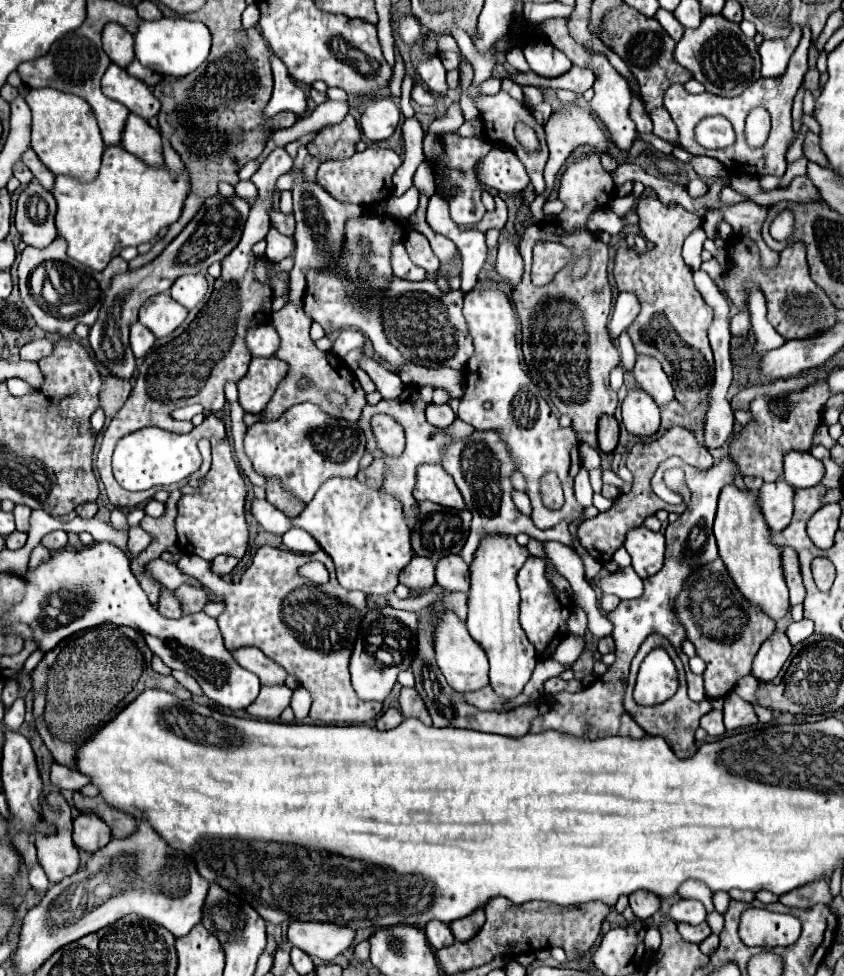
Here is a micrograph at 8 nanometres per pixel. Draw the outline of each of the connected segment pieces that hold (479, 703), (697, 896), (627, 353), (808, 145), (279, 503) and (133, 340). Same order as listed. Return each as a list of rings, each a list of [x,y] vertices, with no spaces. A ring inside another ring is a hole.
[[[490,686],[480,688],[480,690],[476,690],[476,692],[466,692],[466,694],[464,694],[464,700],[466,700],[468,704],[480,708],[480,710],[504,710],[504,704],[508,702],[508,700],[496,696]]]
[[[688,880],[680,886],[678,894],[682,898],[694,898],[694,900],[700,900],[706,908],[706,912],[714,912],[714,904],[712,904],[712,890],[702,884],[702,882],[696,882],[696,880]]]
[[[626,330],[618,338],[619,350],[621,353],[621,363],[626,371],[631,372],[633,370],[636,361],[636,352],[634,346],[626,334]]]
[[[806,132],[806,136],[804,136],[804,156],[810,160],[810,162],[816,162],[816,164],[820,164],[820,166],[828,166],[828,160],[824,158],[824,154],[822,154],[822,150],[820,150],[820,138],[818,138],[818,134],[814,134],[814,132]]]
[[[266,478],[266,500],[288,516],[298,516],[306,506],[306,504],[300,504],[296,496],[292,496],[292,492],[282,488],[280,480],[268,480],[268,478]]]
[[[140,322],[132,324],[132,328],[130,328],[130,348],[132,348],[136,358],[142,358],[154,346],[154,340],[156,340],[154,334],[146,326],[142,326]]]

